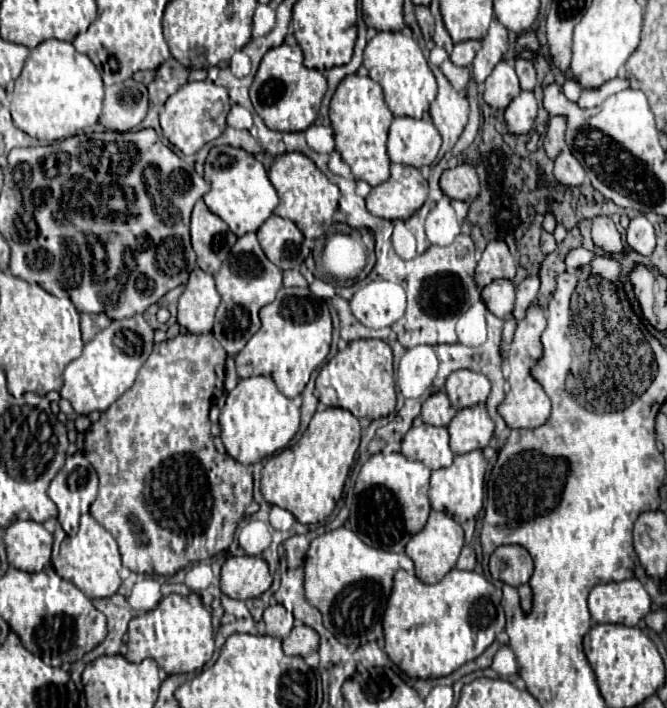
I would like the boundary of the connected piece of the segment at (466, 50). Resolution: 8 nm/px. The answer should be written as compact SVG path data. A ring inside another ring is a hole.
M465 40L465 42L457 42L453 52L451 52L451 62L455 66L471 66L477 50L479 50L479 42L475 40Z

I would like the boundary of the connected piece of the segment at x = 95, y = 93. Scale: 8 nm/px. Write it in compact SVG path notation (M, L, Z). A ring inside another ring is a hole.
M45 40L31 50L21 76L15 80L11 116L19 130L41 140L55 142L93 126L103 108L103 80L95 64L79 54L71 42Z

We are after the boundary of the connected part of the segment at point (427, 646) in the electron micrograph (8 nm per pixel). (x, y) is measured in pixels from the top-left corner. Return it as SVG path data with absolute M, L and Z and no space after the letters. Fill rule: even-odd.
M453 568L439 584L429 586L415 574L399 570L395 574L393 592L383 614L385 652L411 678L439 678L447 676L469 660L475 660L497 636L497 624L503 622L501 592L477 572Z

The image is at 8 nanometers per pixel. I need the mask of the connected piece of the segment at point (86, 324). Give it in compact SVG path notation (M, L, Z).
M81 314L81 332L83 342L89 342L97 332L109 326L109 318L105 314Z

